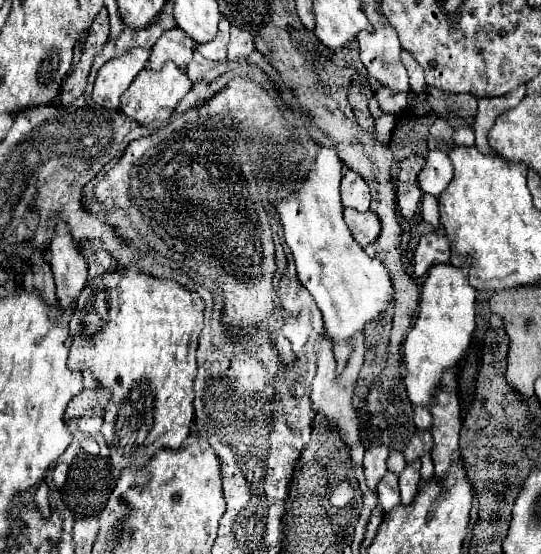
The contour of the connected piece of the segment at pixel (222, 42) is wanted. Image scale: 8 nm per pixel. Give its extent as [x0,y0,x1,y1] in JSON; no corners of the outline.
[196,18,230,62]

